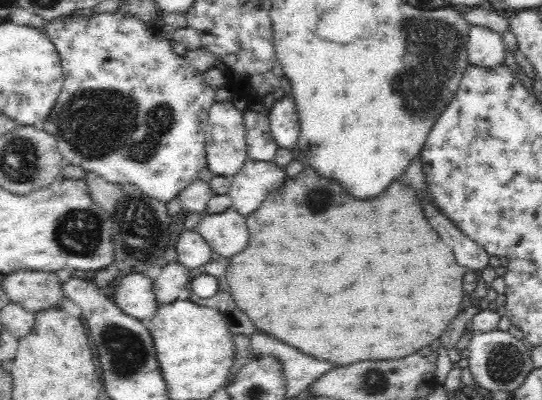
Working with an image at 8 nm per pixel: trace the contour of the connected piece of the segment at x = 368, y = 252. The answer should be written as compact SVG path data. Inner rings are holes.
M307 166L299 175L286 179L281 191L271 192L267 201L251 215L246 215L247 227L249 227L249 245L243 253L233 255L227 265L227 281L231 287L231 295L241 311L249 315L257 331L263 331L267 335L275 335L275 339L299 349L305 355L311 355L321 361L331 361L335 365L351 365L357 361L383 361L383 359L401 359L422 347L430 346L437 341L445 331L445 328L455 315L459 315L459 309L463 301L463 275L467 273L465 267L459 267L455 263L453 253L441 243L441 237L435 233L435 229L427 223L423 217L423 211L419 207L419 201L415 197L415 191L411 187L403 187L401 183L391 183L391 187L377 199L371 201L359 201L347 195L339 183L331 183L329 179L323 179L315 170Z

